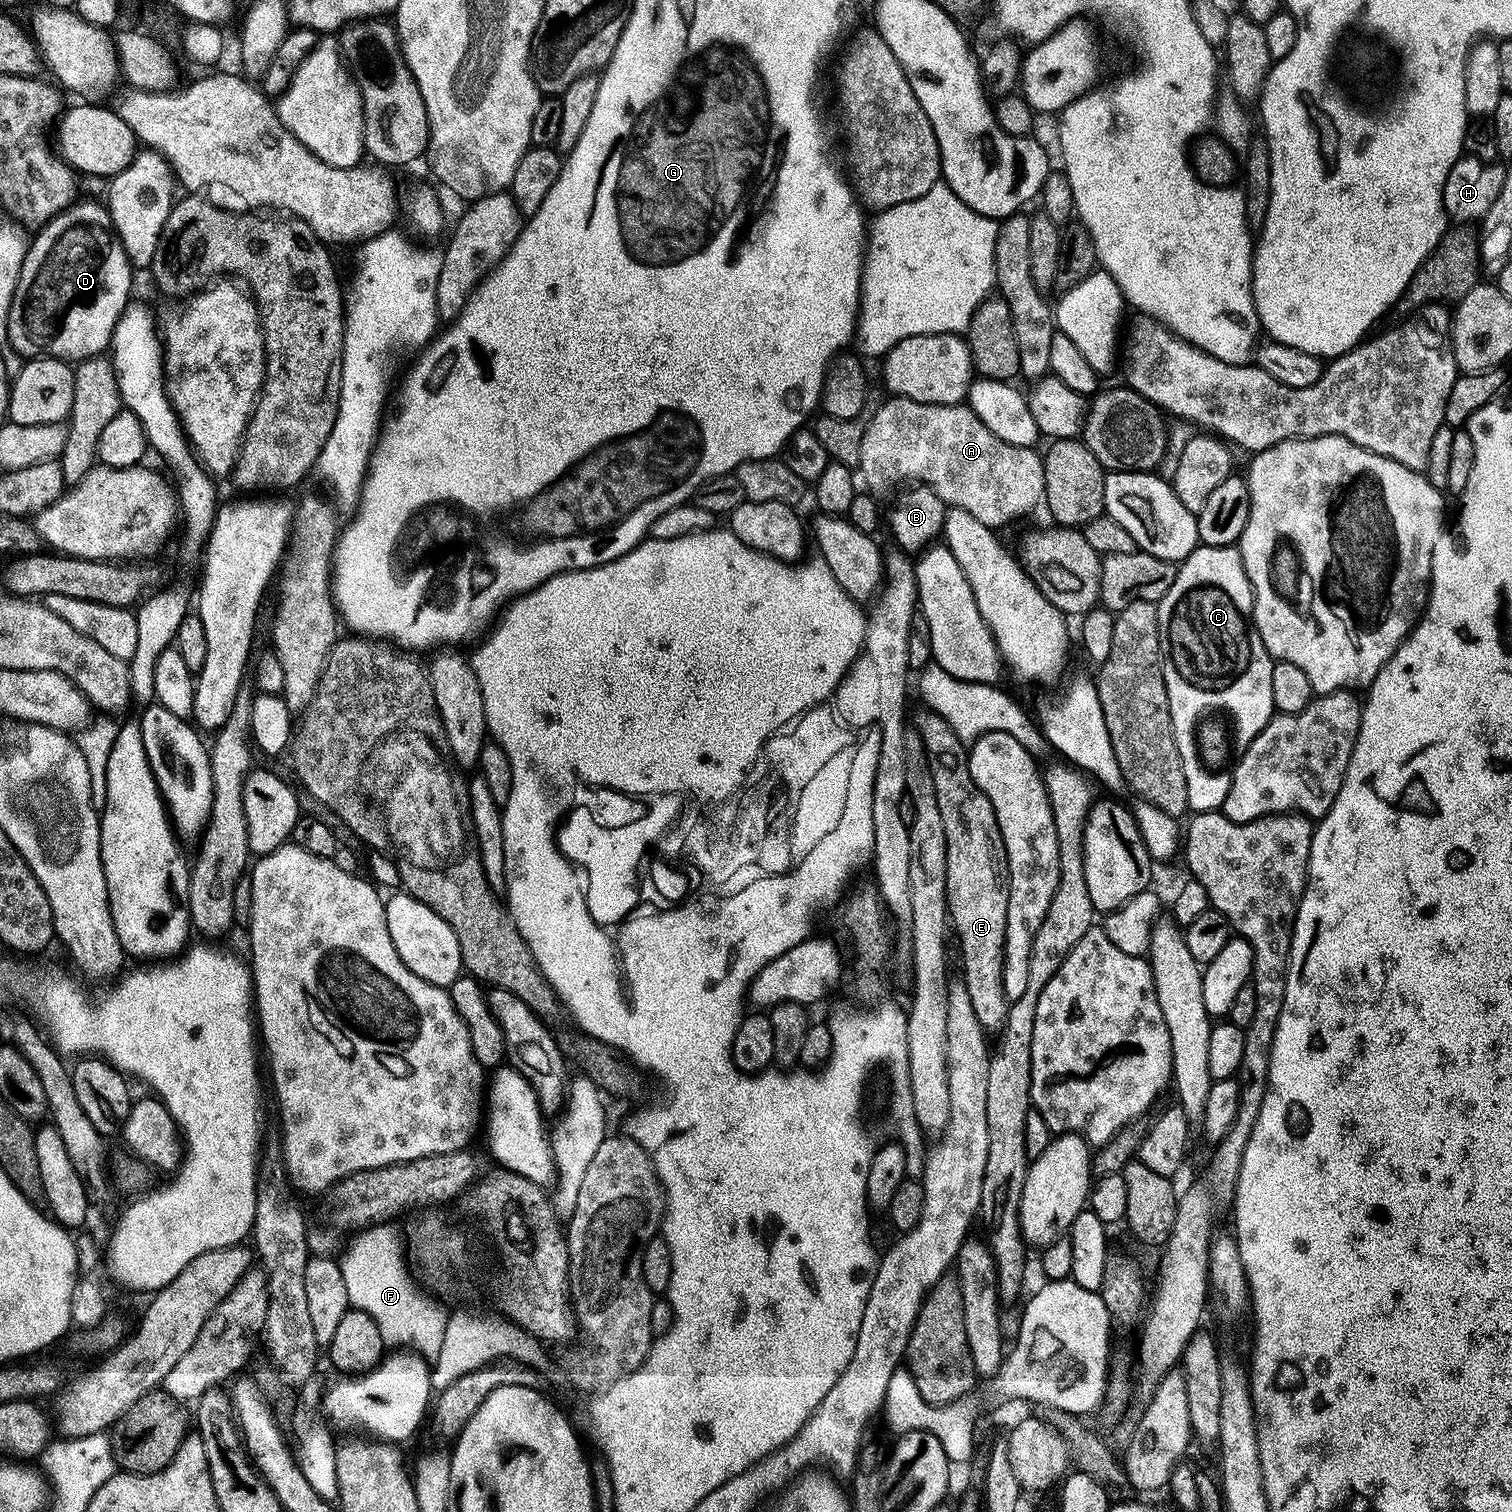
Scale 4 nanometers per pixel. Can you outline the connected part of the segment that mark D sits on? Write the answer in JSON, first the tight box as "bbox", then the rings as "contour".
{"bbox":[8,200,134,364],"contour":[[[82,200],[69,204],[31,237],[18,286],[14,286],[8,322],[9,347],[21,357],[45,355],[76,364],[99,356],[109,347],[118,318],[130,303],[134,268],[116,237],[107,207]]]}

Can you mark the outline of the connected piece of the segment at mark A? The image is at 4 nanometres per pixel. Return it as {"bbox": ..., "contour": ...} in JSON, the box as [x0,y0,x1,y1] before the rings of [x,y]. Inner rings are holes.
{"bbox":[859,396,1044,530],"contour":[[[905,396],[888,398],[864,425],[859,475],[873,493],[891,493],[900,476],[904,482],[927,484],[945,505],[961,508],[988,528],[1000,530],[1003,524],[1024,516],[1036,503],[1044,500],[1044,462],[1036,448],[1010,445],[998,438],[983,424],[967,403],[923,404]]]}

